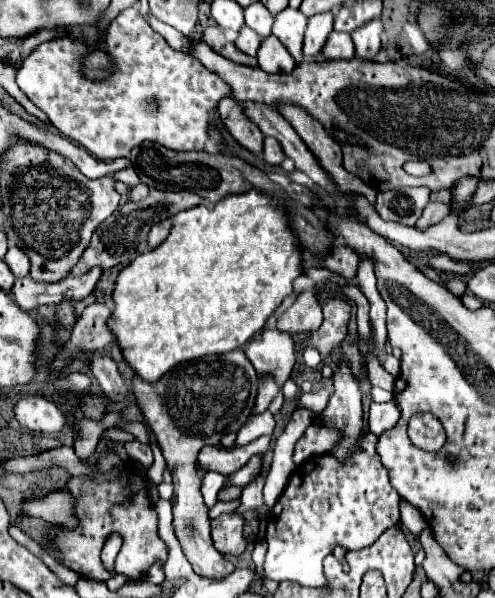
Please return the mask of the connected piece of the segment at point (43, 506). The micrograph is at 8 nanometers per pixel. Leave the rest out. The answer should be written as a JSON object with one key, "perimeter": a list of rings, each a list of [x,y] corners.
{"perimeter":[[[59,490],[51,492],[43,500],[23,500],[20,504],[20,518],[37,517],[53,522],[53,524],[63,524],[67,528],[77,528],[79,518],[75,514],[75,496],[69,490]]]}

